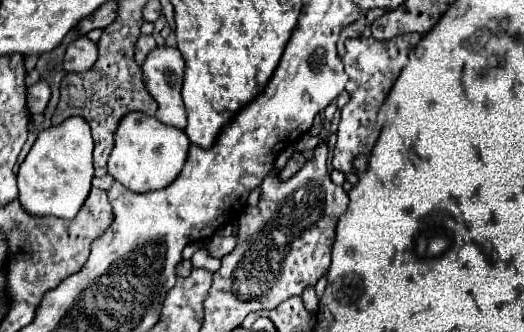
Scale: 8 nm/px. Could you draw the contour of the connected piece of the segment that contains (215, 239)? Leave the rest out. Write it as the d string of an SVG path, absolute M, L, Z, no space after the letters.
M214 234L214 236L210 236L210 238L204 240L204 248L208 250L208 254L210 254L212 258L222 258L222 256L226 256L228 252L234 250L234 244L236 244L236 236L222 238L222 236Z

